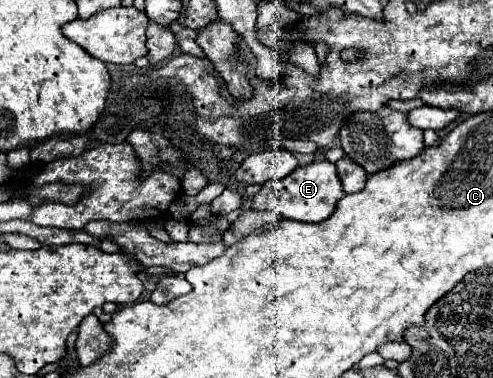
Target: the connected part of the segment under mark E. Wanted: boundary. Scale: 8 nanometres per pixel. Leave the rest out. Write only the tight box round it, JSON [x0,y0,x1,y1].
[251,160,345,222]

